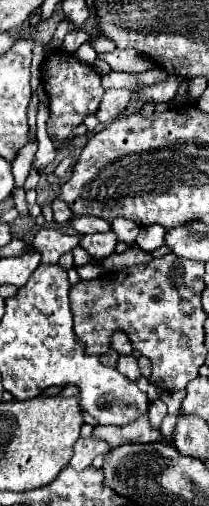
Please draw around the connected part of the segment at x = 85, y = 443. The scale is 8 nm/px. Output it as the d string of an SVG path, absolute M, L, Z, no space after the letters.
M79 438L75 442L75 456L71 458L69 466L73 466L75 470L83 470L87 466L91 466L93 458L99 454L107 454L113 448L105 442L105 440L95 440L95 438Z

